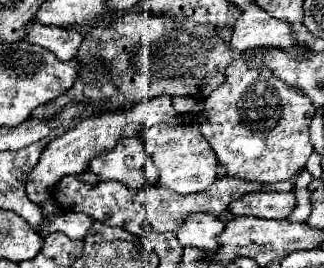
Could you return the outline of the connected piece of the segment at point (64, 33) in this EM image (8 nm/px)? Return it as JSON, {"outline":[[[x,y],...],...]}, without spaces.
{"outline":[[[32,22],[26,26],[26,42],[38,44],[58,56],[58,60],[70,60],[76,56],[78,46],[82,42],[82,34],[74,28],[54,28],[54,26],[42,26],[38,22]]]}

